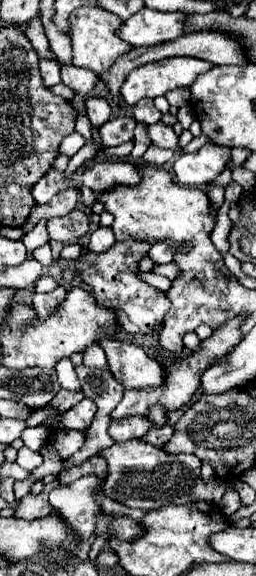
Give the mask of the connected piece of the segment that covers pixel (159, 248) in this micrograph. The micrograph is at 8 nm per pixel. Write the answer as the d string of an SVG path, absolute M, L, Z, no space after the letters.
M155 243L151 245L149 249L149 257L155 261L155 263L171 263L173 261L173 247L167 245L167 243Z

